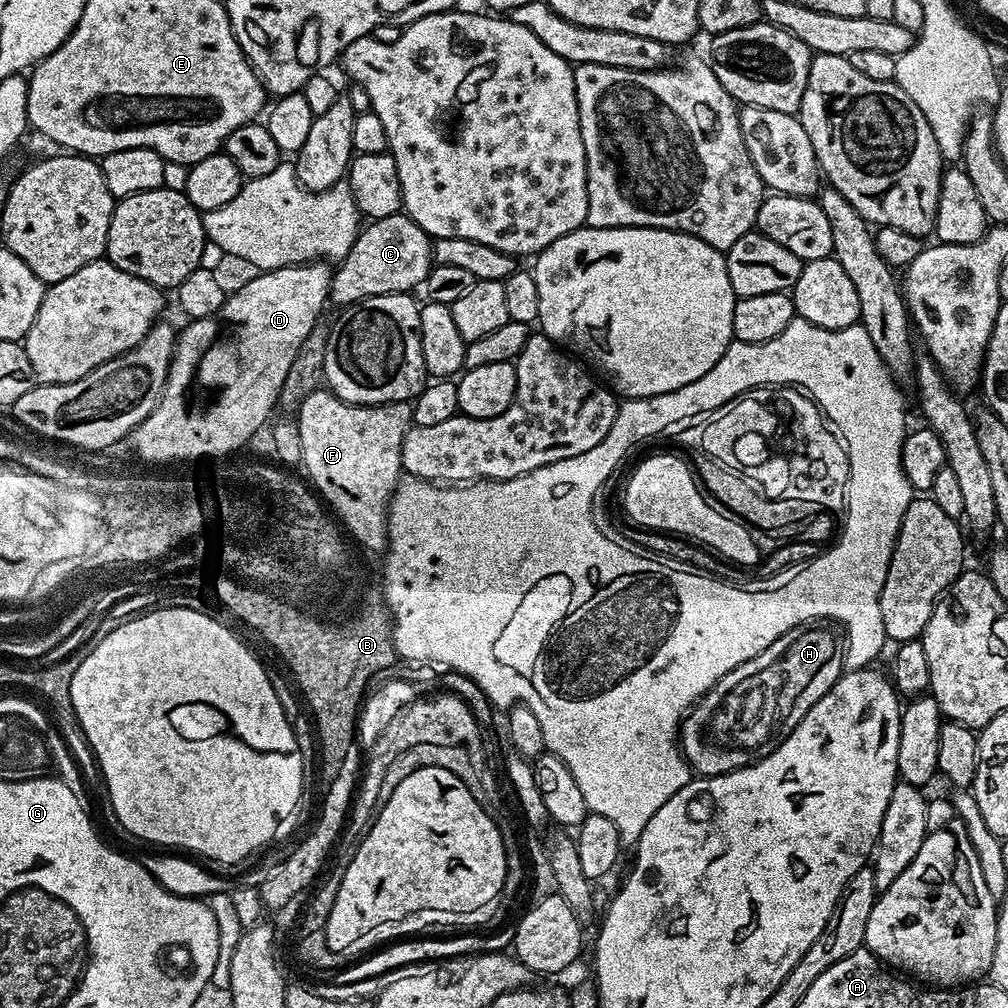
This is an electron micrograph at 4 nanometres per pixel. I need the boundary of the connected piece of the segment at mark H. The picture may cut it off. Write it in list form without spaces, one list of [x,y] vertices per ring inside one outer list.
[[[801,626],[782,634],[782,638],[770,642],[770,646],[762,650],[762,654],[730,670],[730,674],[721,678],[688,709],[678,729],[680,751],[684,753],[688,767],[700,778],[721,776],[745,768],[765,752],[772,751],[781,740],[785,740],[794,726],[802,722],[806,710],[810,710],[810,706],[814,706],[818,698],[831,690],[844,671],[844,646],[835,627]]]

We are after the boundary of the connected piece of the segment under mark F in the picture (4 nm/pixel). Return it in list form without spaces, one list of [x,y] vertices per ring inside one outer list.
[[[317,390],[311,392],[300,403],[298,409],[298,419],[295,421],[298,426],[298,434],[302,438],[302,467],[308,471],[307,479],[311,487],[318,493],[319,499],[330,509],[332,516],[342,525],[343,531],[364,548],[369,548],[372,552],[383,553],[388,546],[388,506],[392,503],[392,493],[396,491],[396,485],[402,479],[402,469],[400,467],[400,455],[402,454],[402,442],[412,424],[412,404],[401,402],[399,404],[347,404],[340,400],[331,390]]]

